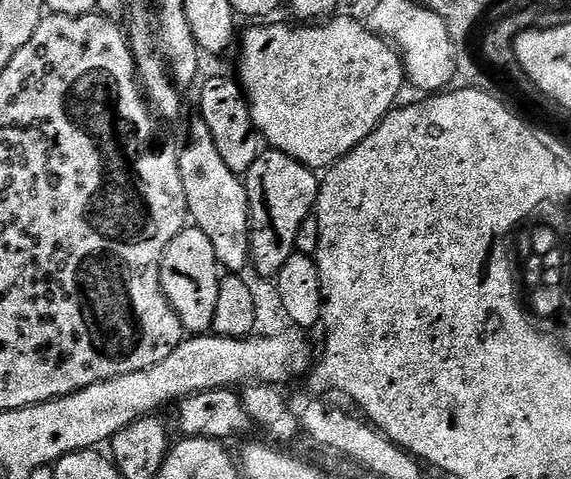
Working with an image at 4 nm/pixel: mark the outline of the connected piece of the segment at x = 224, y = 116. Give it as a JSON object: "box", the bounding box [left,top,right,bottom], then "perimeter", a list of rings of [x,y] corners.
{"box":[198,76,262,175],"perimeter":[[[235,76],[208,77],[202,81],[199,82],[201,85],[198,116],[206,123],[206,127],[210,127],[210,135],[214,135],[214,147],[218,147],[226,167],[230,167],[230,171],[235,173],[247,175],[250,167],[254,167],[254,159],[258,159],[262,151],[262,138],[252,122],[244,89]]]}

